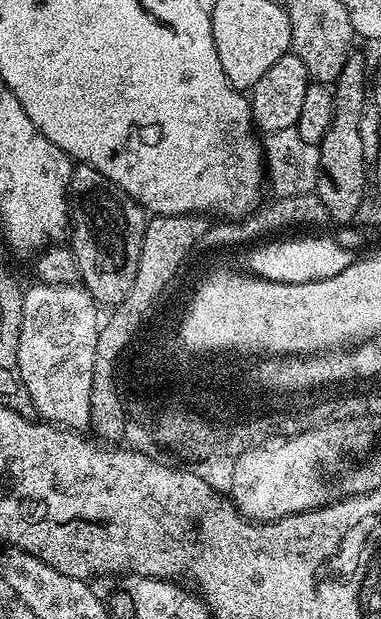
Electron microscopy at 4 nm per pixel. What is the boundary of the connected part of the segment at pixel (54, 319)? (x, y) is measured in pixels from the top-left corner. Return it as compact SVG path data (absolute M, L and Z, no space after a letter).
M36 282L22 295L18 370L32 399L35 415L61 428L87 429L90 425L90 386L94 382L94 350L102 323L98 301L79 283Z

